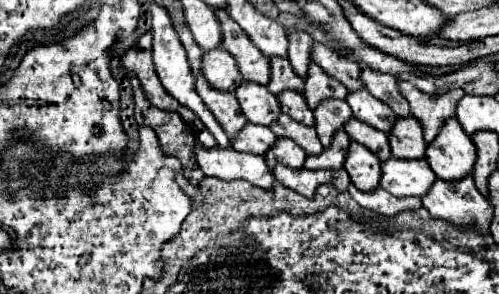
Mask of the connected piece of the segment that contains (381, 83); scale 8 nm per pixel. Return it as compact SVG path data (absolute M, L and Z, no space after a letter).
M362 68L362 80L366 80L368 92L370 92L374 98L386 102L386 104L394 110L394 114L396 114L398 118L408 118L408 116L412 116L406 98L404 98L404 96L400 94L400 90L398 90L398 78L394 78L394 76L390 76L390 74L372 72L370 68Z

